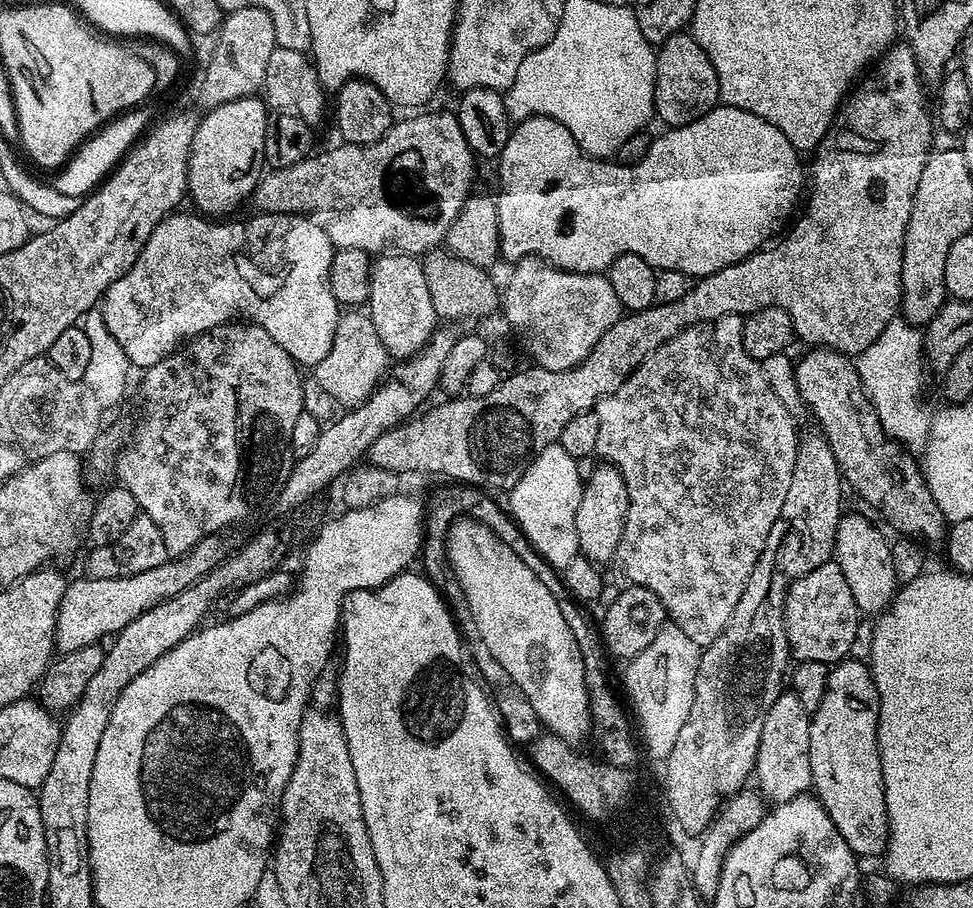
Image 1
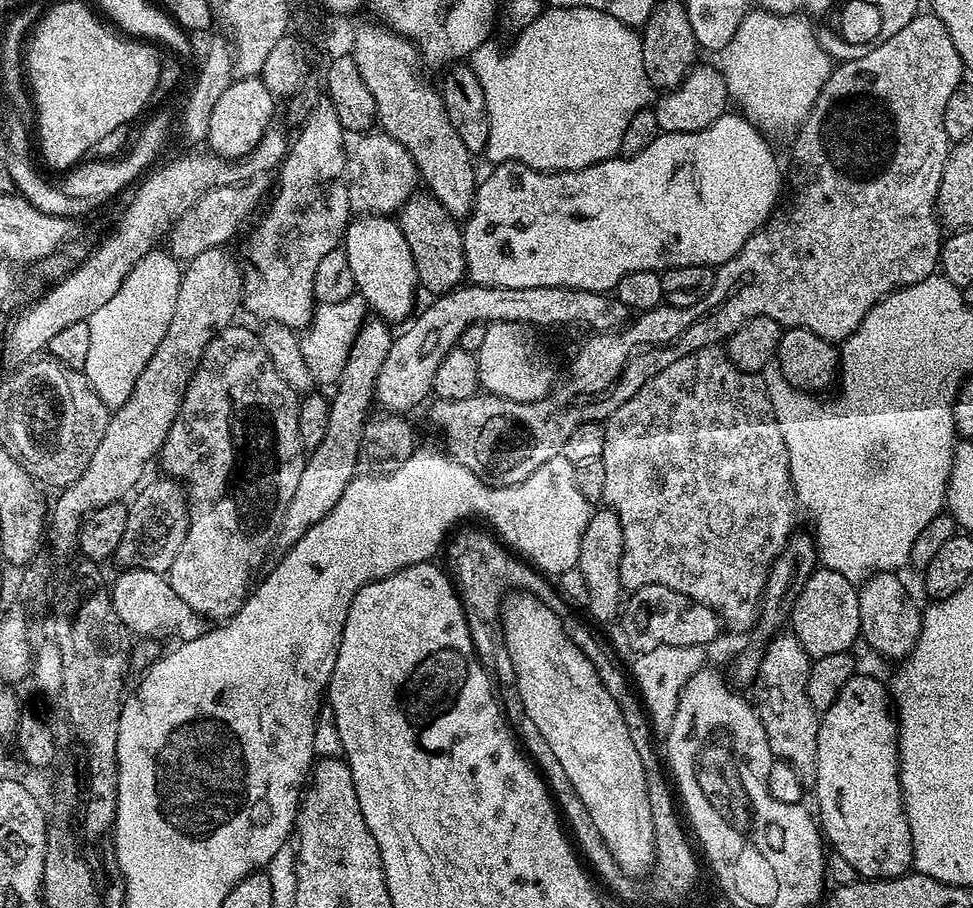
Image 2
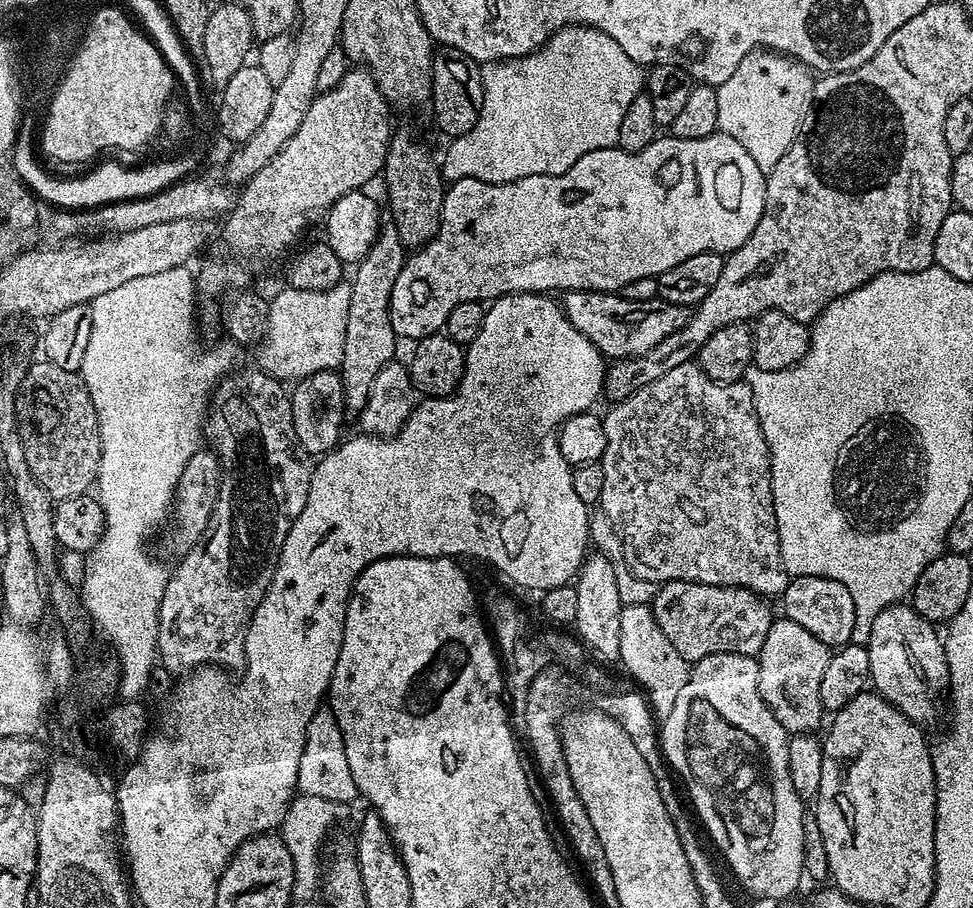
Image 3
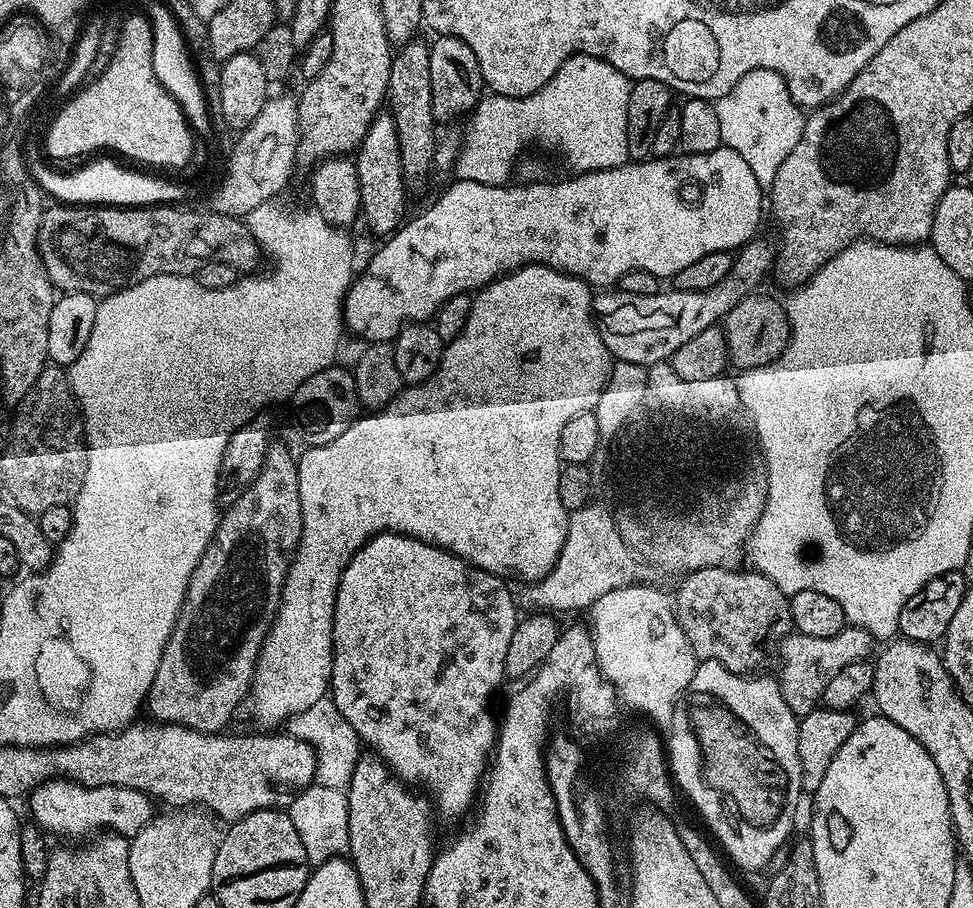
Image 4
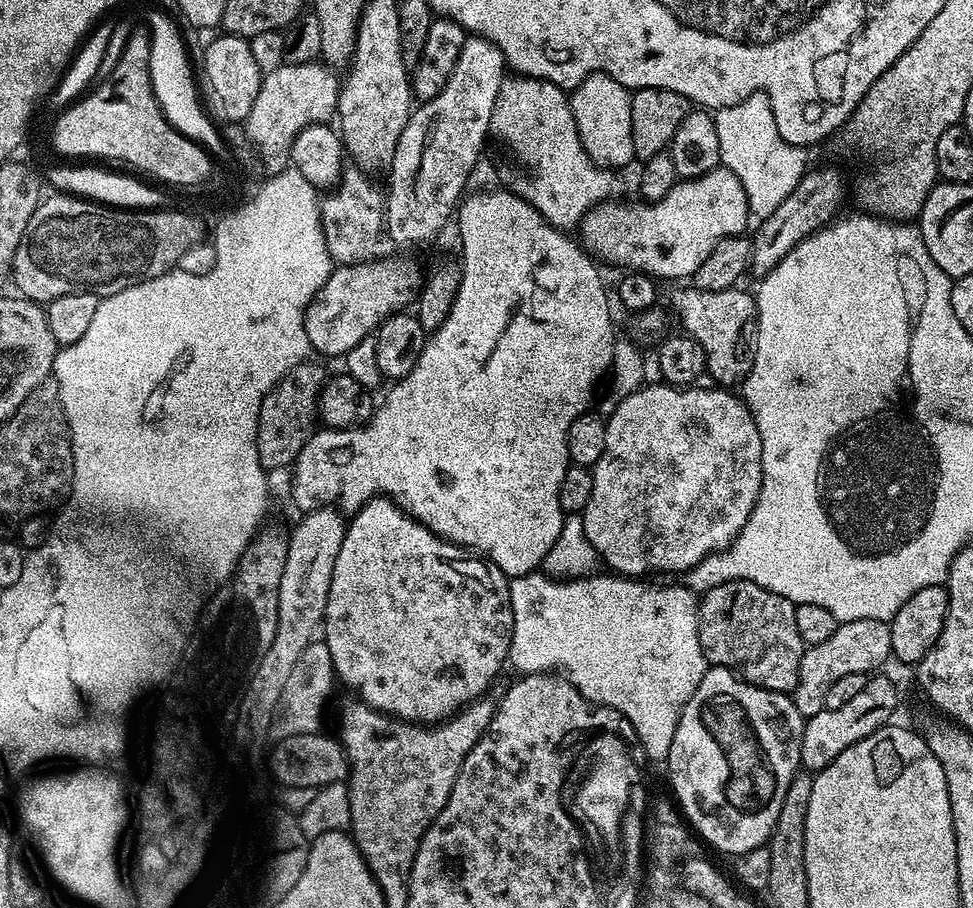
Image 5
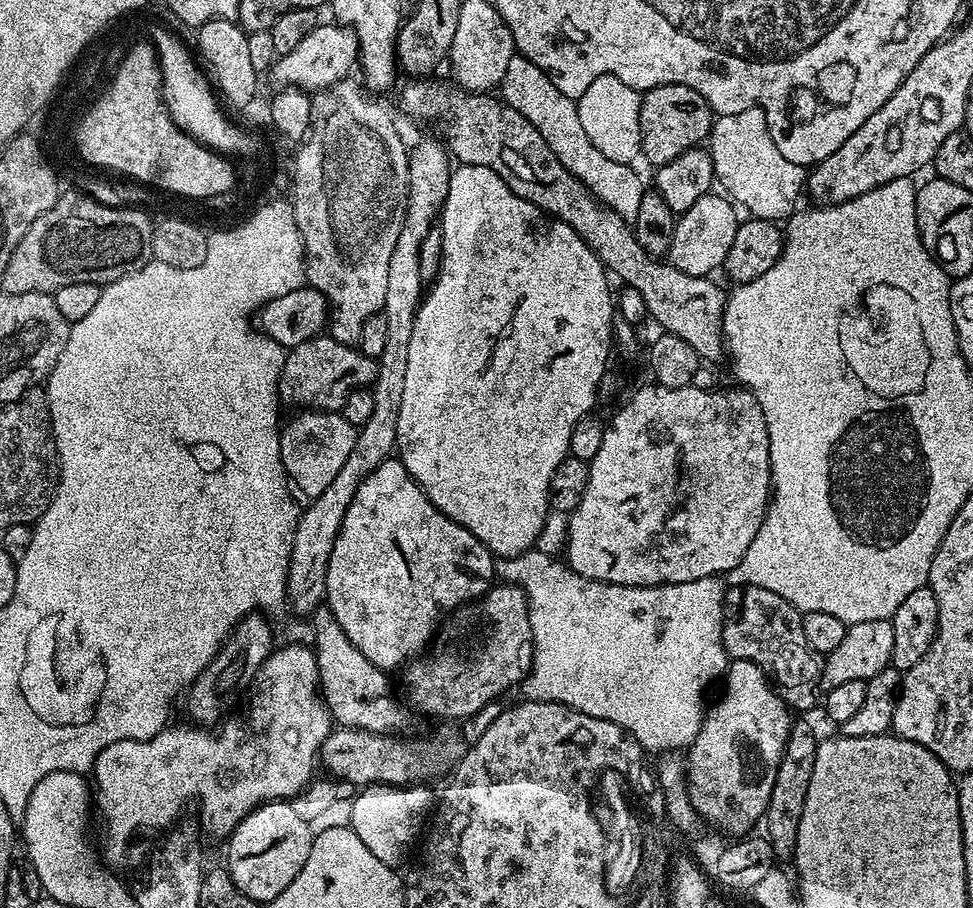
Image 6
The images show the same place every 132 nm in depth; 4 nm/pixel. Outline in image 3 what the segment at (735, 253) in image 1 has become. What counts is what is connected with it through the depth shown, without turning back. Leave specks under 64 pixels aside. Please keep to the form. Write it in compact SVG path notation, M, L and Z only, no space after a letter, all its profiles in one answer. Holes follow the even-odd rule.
M717 130L706 138L678 138L671 134L661 135L652 140L637 152L624 152L618 146L590 150L590 154L582 154L570 170L557 176L527 176L505 184L487 184L478 178L453 180L447 185L442 202L442 214L436 236L429 244L417 248L405 259L402 270L394 282L394 290L390 294L390 322L394 326L397 337L401 341L415 342L432 336L445 327L450 312L464 302L491 302L499 296L511 296L513 292L538 292L541 294L555 293L555 288L570 292L614 292L619 293L626 282L635 282L638 278L661 276L666 270L678 266L678 262L686 262L686 258L694 258L694 254L718 252L727 254L737 252L754 234L754 226L758 226L758 218L764 213L766 202L766 173L746 154L746 149L739 142L734 142L724 132Z

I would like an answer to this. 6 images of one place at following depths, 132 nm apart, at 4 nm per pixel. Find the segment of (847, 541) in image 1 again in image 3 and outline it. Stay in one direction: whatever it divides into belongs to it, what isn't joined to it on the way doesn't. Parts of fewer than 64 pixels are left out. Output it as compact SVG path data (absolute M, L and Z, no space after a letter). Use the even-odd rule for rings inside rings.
M907 603L892 604L870 628L867 642L870 654L870 684L886 702L890 702L906 718L921 726L927 720L940 716L940 707L945 707L946 693L950 688L948 663L944 653L944 641L937 625L918 615Z

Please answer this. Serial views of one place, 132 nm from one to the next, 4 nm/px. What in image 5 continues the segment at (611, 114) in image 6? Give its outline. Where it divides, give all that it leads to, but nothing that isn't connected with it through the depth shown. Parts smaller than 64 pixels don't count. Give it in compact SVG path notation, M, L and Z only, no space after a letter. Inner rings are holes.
M593 72L571 93L574 122L580 131L582 146L586 154L599 168L621 170L634 160L634 142L630 134L630 106L632 97L624 88L605 72Z

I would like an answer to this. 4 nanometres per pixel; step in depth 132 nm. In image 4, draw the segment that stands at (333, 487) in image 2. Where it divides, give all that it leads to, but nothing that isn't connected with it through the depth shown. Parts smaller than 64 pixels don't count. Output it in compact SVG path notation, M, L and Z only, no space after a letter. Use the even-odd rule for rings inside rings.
M381 110L370 122L366 138L362 138L359 148L354 153L357 170L358 190L361 192L359 215L376 232L391 234L400 227L405 219L404 207L408 204L408 192L402 158L398 150L398 130L394 126L391 111Z

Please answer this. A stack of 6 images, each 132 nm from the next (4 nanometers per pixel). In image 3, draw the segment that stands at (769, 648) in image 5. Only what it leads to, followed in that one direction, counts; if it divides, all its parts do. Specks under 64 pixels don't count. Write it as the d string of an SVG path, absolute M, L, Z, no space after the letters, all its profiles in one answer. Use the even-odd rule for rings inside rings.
M669 580L655 589L656 597L650 600L652 617L658 622L658 630L670 638L674 650L682 654L682 658L695 662L710 654L742 654L759 657L762 642L766 642L766 634L770 634L770 626L774 619L772 608L765 597L754 594L745 588L727 588L726 586L710 586L698 582L682 582Z

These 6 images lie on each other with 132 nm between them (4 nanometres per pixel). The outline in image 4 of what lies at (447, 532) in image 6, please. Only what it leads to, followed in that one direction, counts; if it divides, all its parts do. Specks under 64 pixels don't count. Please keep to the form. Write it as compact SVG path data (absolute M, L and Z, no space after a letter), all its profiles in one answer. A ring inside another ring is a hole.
M383 532L381 536L375 536L374 539L368 540L364 545L356 551L354 558L344 568L344 573L340 576L338 598L336 599L336 605L334 606L334 638L332 639L332 683L330 685L330 697L332 698L335 706L338 706L338 710L346 718L346 721L350 722L350 726L354 728L357 734L360 736L361 741L365 745L368 744L373 753L379 756L385 764L391 768L392 773L396 775L405 784L411 786L416 790L423 790L434 801L435 807L444 816L460 816L468 807L473 807L474 801L477 799L478 793L482 788L482 777L485 775L486 769L490 764L490 757L493 755L496 746L496 737L498 735L498 720L497 717L492 717L492 712L488 707L492 704L492 695L496 692L496 687L499 686L500 680L505 679L504 663L506 662L507 647L511 644L511 635L514 634L514 630L518 623L518 605L514 599L513 589L508 589L509 585L505 583L503 579L494 574L490 574L486 570L476 568L472 564L466 563L462 558L458 558L453 552L447 552L444 548L436 548L433 544L427 544L421 540L416 540L412 536L400 536L397 532Z

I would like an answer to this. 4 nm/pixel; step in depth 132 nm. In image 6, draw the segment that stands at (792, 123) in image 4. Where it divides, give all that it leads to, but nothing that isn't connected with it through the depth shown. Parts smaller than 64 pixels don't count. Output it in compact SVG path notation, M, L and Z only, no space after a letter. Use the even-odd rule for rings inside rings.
M757 107L747 108L738 114L730 114L729 116L717 115L712 121L710 151L712 154L712 165L716 171L715 183L719 187L721 184L725 188L723 191L741 209L744 207L748 211L747 215L749 217L758 220L784 222L788 215L791 217L797 211L797 209L795 210L796 199L799 198L800 192L802 196L806 188L805 165L790 162L786 158L782 158L782 154L778 154L778 146L774 146L774 138L768 132L768 117L761 109Z

